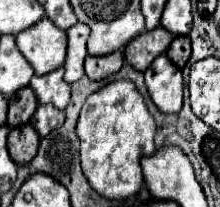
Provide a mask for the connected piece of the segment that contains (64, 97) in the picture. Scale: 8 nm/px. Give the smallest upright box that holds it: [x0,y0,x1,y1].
[29,66,71,110]

